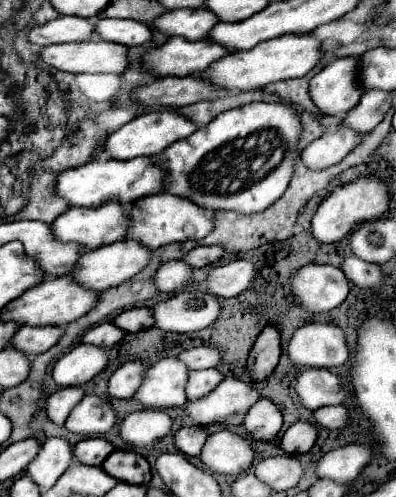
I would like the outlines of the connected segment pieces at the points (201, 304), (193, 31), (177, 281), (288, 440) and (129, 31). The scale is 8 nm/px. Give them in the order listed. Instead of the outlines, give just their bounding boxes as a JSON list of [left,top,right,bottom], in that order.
[[151,291,221,333],[153,9,215,41],[151,261,193,293],[281,423,317,455],[95,19,151,45]]

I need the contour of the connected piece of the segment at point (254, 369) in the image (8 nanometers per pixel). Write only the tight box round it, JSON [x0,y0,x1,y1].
[247,327,281,381]

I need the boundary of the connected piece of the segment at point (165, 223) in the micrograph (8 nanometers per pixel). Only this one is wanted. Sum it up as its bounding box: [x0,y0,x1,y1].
[125,191,213,249]

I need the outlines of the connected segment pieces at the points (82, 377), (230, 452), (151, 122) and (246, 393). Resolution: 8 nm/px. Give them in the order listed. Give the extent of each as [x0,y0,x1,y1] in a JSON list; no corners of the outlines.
[[53,345,107,387],[199,429,253,475],[103,111,197,159],[183,377,261,427]]

